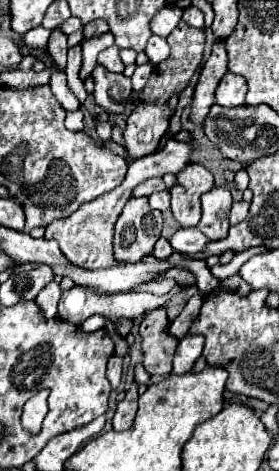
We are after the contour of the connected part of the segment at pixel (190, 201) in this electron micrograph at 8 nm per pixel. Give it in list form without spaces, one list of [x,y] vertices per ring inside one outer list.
[[[189,164],[177,174],[177,184],[171,188],[171,212],[181,228],[193,228],[201,218],[201,196],[213,188],[213,176],[199,164]]]

